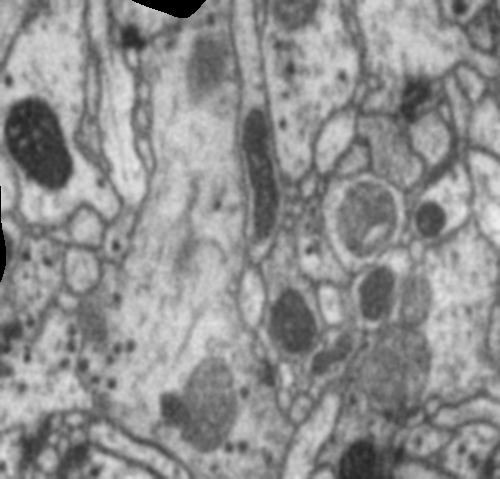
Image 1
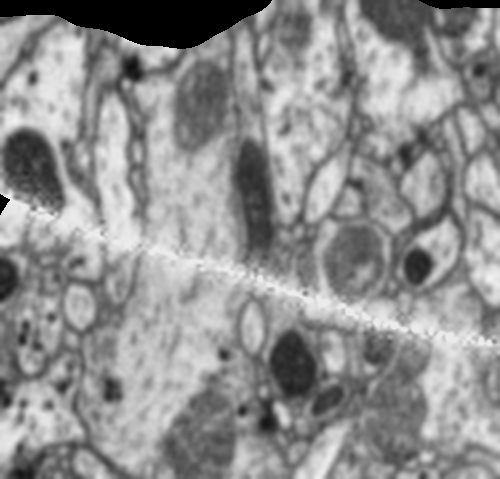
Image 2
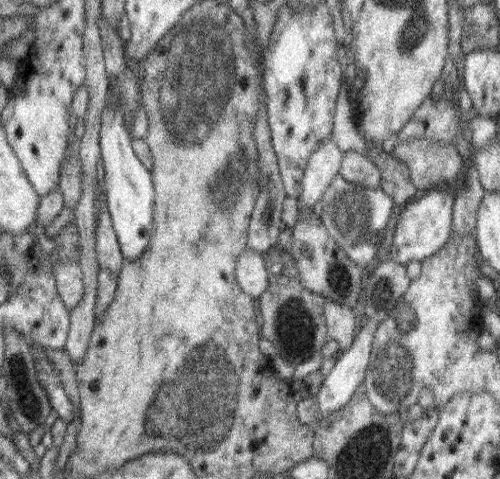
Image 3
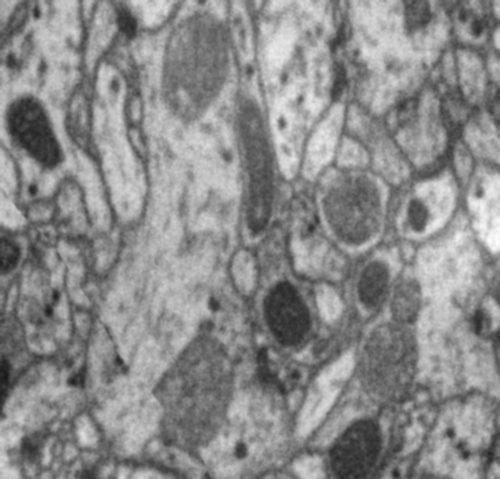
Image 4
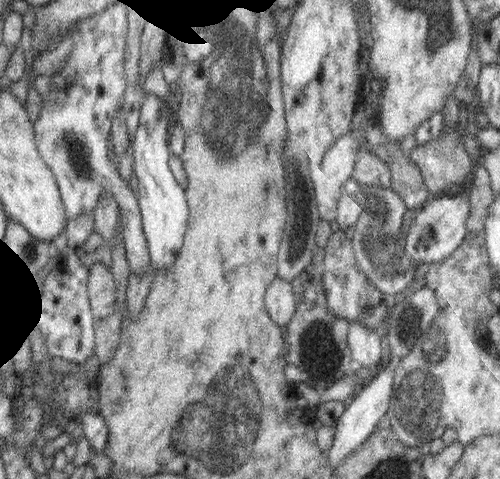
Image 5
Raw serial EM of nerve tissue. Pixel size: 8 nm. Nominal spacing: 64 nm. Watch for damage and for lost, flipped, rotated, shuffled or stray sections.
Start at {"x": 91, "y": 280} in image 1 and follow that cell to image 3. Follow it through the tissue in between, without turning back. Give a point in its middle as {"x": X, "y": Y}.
{"x": 69, "y": 278}

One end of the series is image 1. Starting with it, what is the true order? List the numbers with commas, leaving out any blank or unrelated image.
1, 2, 4, 5, 3

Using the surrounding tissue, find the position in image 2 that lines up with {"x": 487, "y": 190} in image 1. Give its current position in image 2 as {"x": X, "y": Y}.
{"x": 479, "y": 236}

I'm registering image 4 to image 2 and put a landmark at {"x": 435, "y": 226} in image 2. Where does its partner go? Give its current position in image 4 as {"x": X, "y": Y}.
{"x": 436, "y": 172}

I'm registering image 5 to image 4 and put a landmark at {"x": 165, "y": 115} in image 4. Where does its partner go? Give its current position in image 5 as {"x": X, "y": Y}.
{"x": 207, "y": 145}

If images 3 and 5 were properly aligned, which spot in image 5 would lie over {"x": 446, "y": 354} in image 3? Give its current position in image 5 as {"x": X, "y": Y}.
{"x": 471, "y": 387}

